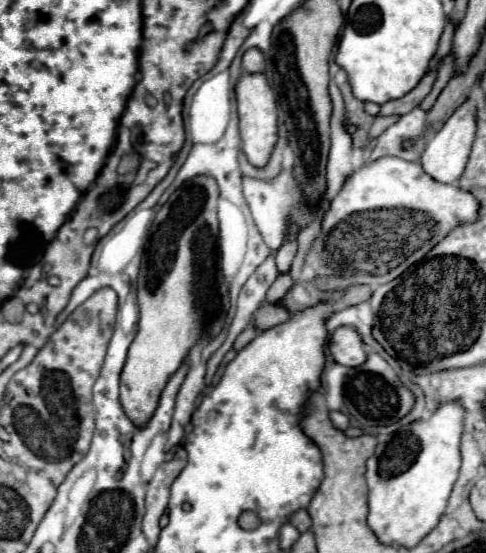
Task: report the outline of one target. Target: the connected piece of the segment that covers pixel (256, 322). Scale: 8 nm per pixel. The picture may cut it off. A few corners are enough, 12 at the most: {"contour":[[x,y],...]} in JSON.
{"contour":[[263,302],[253,326],[263,332],[291,318],[281,304]]}

